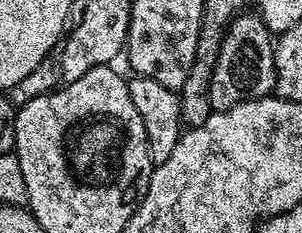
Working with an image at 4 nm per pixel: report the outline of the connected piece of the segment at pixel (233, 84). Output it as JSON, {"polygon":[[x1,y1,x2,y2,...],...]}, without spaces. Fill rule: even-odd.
{"polygon":[[258,16,243,18,233,20,226,27,224,39,218,48,208,89,208,99,213,111,229,110,234,108,234,104,269,97,276,87,273,31]]}

